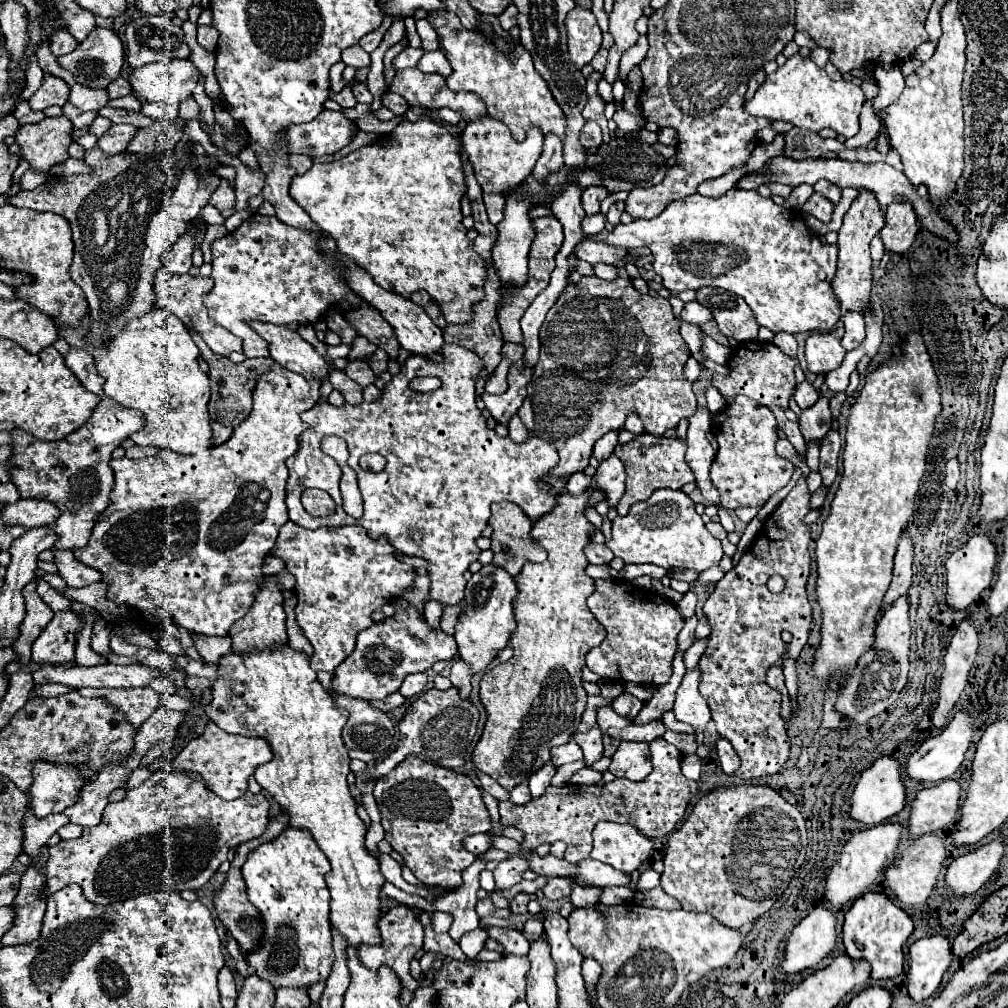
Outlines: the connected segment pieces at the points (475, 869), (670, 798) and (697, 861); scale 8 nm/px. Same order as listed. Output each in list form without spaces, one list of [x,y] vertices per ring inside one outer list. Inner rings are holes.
[[[474,861],[468,869],[462,873],[462,885],[460,889],[448,891],[442,897],[436,897],[434,901],[427,901],[417,895],[408,894],[392,883],[385,881],[382,892],[394,898],[398,903],[407,906],[416,906],[424,911],[448,911],[454,915],[454,923],[450,927],[450,937],[454,941],[460,941],[460,937],[468,931],[474,931],[480,923],[480,917],[474,911],[474,905],[478,901],[476,891],[478,891],[478,875],[484,869],[482,861]]]
[[[654,739],[650,743],[650,759],[652,759],[652,773],[646,781],[628,781],[628,779],[614,779],[604,787],[576,787],[572,793],[566,787],[548,787],[544,797],[534,797],[526,805],[512,805],[510,801],[500,803],[500,821],[502,825],[512,825],[522,831],[524,839],[520,841],[520,853],[508,853],[508,859],[498,861],[494,869],[496,889],[508,889],[522,881],[524,871],[528,869],[528,853],[532,853],[542,843],[556,843],[564,841],[566,847],[566,861],[580,863],[582,859],[590,857],[592,851],[592,829],[598,821],[616,821],[616,823],[630,823],[638,827],[646,837],[664,837],[668,835],[676,823],[684,817],[686,807],[694,793],[698,791],[698,783],[690,781],[680,771],[682,753],[670,745],[668,741]]]
[[[768,785],[716,787],[692,807],[692,813],[682,823],[682,827],[670,835],[660,887],[670,897],[678,899],[682,909],[708,911],[722,925],[740,929],[748,923],[754,923],[782,897],[790,879],[804,863],[804,853],[806,821],[802,813],[776,789]]]

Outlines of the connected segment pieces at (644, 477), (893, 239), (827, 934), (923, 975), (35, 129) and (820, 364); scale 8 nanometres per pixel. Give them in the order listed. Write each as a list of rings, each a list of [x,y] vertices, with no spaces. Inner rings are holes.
[[[642,433],[630,443],[618,443],[614,449],[614,455],[620,457],[620,461],[626,467],[626,491],[622,499],[618,501],[618,515],[626,515],[630,505],[638,501],[646,501],[656,489],[670,487],[670,489],[680,489],[684,483],[694,481],[694,473],[690,465],[684,461],[686,453],[686,439],[682,437],[654,437],[648,433]]]
[[[892,203],[886,207],[886,225],[880,231],[884,247],[892,253],[906,253],[918,233],[918,219],[910,203]]]
[[[816,905],[794,929],[786,945],[784,973],[798,973],[816,967],[836,945],[836,915],[824,905]]]
[[[930,935],[910,947],[908,993],[914,1001],[926,1001],[942,983],[942,975],[952,963],[952,939],[948,935]]]
[[[64,115],[18,127],[14,139],[20,145],[20,161],[28,161],[36,173],[50,173],[54,165],[68,159],[72,131],[72,123]]]
[[[836,329],[830,333],[814,333],[806,339],[806,361],[808,371],[816,375],[826,375],[828,371],[840,367],[844,359],[844,347],[840,345],[844,331]]]

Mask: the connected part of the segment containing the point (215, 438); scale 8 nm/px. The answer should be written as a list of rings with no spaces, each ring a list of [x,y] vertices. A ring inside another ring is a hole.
[[[212,423],[212,445],[224,443],[232,435],[232,427],[224,427],[218,423]]]

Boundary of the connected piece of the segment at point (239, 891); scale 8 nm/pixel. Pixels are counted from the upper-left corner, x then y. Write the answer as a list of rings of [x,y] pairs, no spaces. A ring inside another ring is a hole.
[[[278,815],[278,819],[272,821],[272,823],[266,827],[266,831],[264,831],[258,839],[246,841],[246,843],[242,843],[242,845],[238,847],[238,853],[236,853],[232,865],[230,865],[230,871],[228,871],[228,879],[226,879],[226,883],[218,889],[218,893],[216,893],[216,897],[214,897],[214,905],[216,905],[218,917],[220,917],[220,921],[228,927],[230,935],[238,941],[242,953],[248,953],[248,951],[252,951],[252,949],[256,947],[256,941],[262,937],[262,921],[260,921],[260,913],[256,911],[256,907],[254,907],[254,905],[248,901],[248,897],[246,897],[246,885],[244,885],[242,873],[240,873],[240,867],[244,865],[246,855],[248,855],[252,849],[256,849],[260,843],[274,839],[274,837],[284,829],[286,821],[288,821],[286,815]]]

